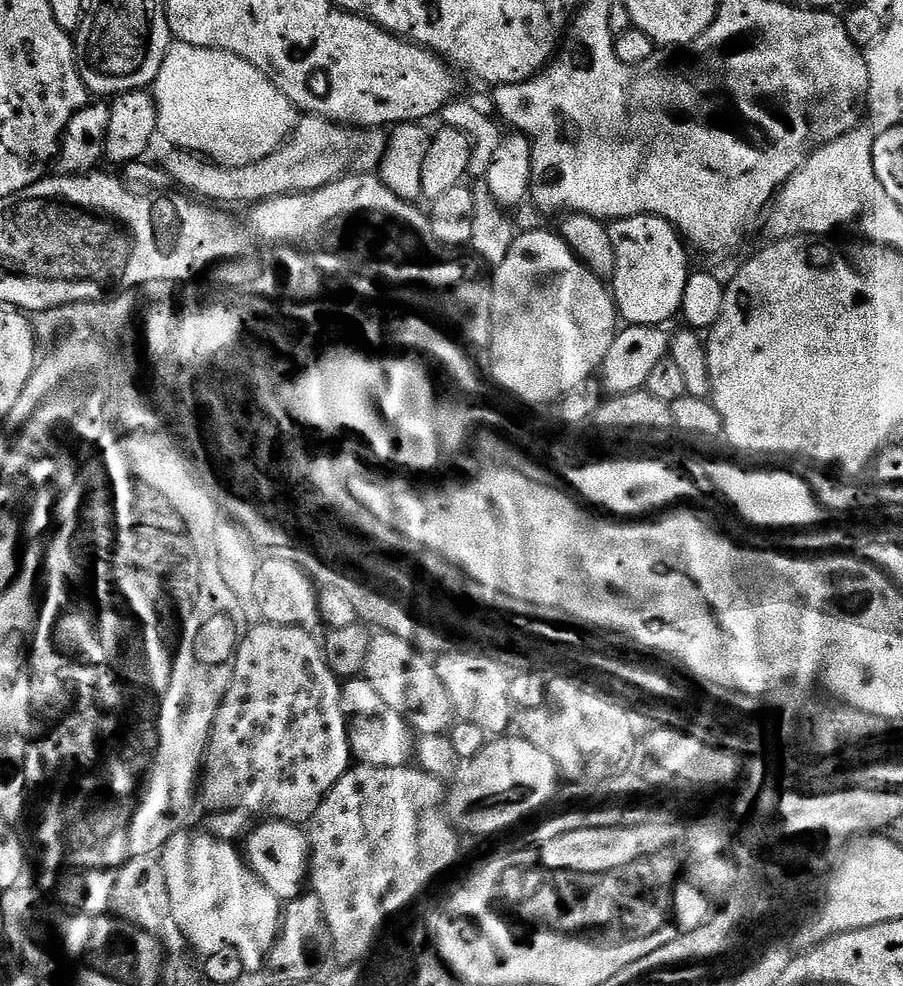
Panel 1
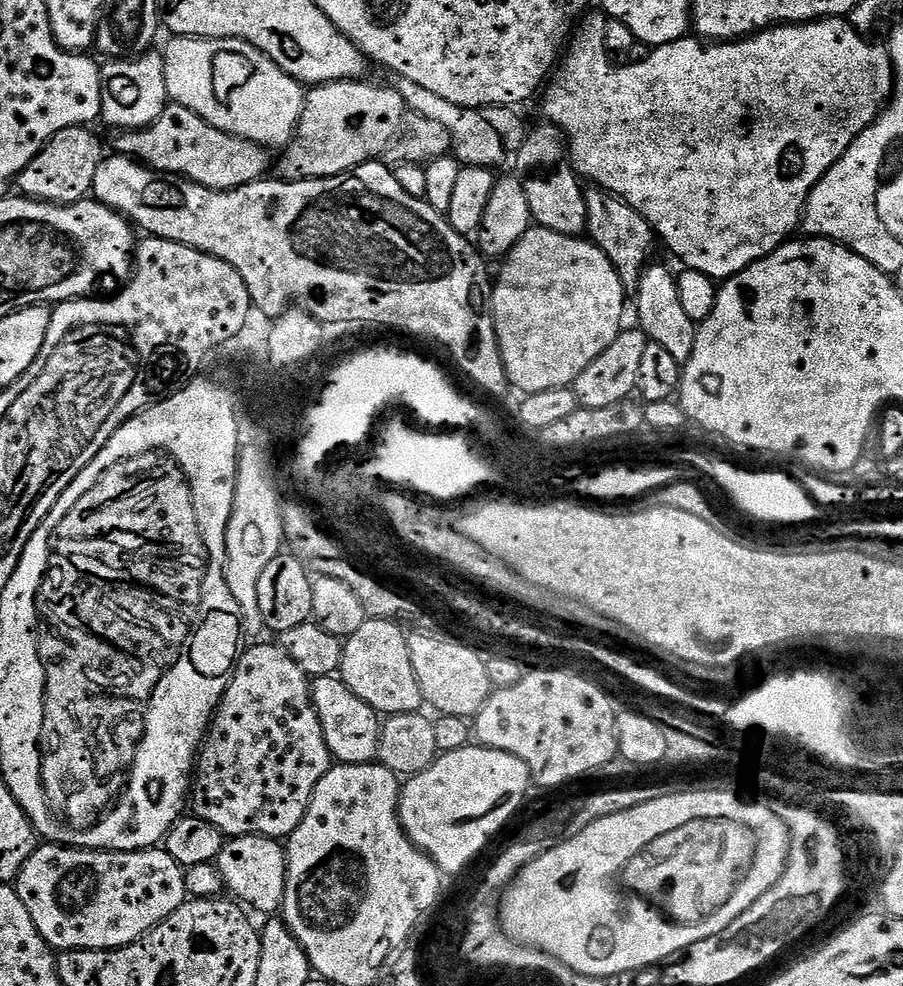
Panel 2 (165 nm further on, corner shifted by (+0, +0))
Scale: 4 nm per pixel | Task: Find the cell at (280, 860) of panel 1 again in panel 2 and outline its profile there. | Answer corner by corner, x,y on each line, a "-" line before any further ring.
233,836
220,852
218,867
223,887
227,891
229,888
233,892
229,893
253,913
276,914
283,909
288,854
281,841
272,840
268,836

